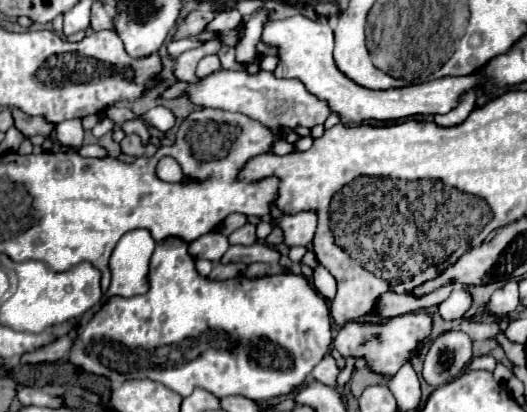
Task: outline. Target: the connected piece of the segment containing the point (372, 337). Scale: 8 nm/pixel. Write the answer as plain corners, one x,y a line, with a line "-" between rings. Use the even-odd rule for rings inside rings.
405,313
399,317
393,317
385,323
357,323
349,321
341,327
341,331
335,337
335,349
347,359
347,357
369,357
369,369
377,375
381,375
385,381
389,381
401,365
411,361
419,349
421,343
431,335
433,329
433,319
429,313

